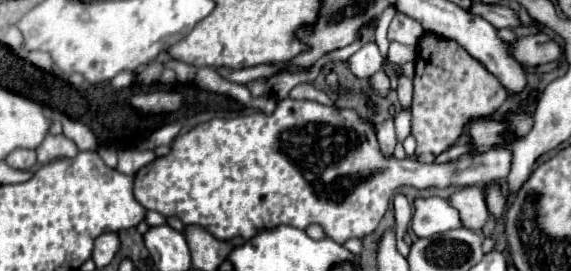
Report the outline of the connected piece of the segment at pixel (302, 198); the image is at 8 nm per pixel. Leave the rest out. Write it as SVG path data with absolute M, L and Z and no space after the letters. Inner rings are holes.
M284 98L278 102L272 116L254 112L230 120L214 118L198 124L188 134L180 134L168 156L156 158L136 172L134 198L148 210L156 210L164 216L178 216L184 226L202 226L218 240L250 240L258 228L276 228L278 224L290 224L302 230L310 224L320 224L328 238L344 244L350 238L364 238L376 230L388 212L394 190L400 186L418 190L432 186L480 186L490 180L506 178L510 164L512 152L508 150L466 152L444 164L420 164L412 158L396 160L380 152L374 122L362 118L356 110Z

